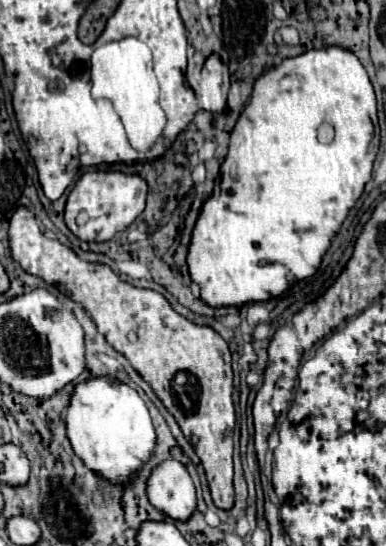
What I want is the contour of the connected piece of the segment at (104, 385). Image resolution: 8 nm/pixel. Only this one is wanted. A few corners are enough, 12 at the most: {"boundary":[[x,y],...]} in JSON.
{"boundary":[[113,376],[79,382],[75,454],[113,484],[155,448],[143,398]]}

